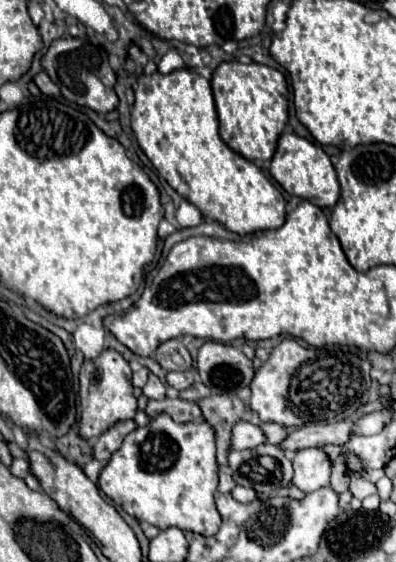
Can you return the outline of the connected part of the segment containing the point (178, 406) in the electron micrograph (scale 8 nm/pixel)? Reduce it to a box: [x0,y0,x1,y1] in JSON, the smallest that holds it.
[145,398,203,422]

